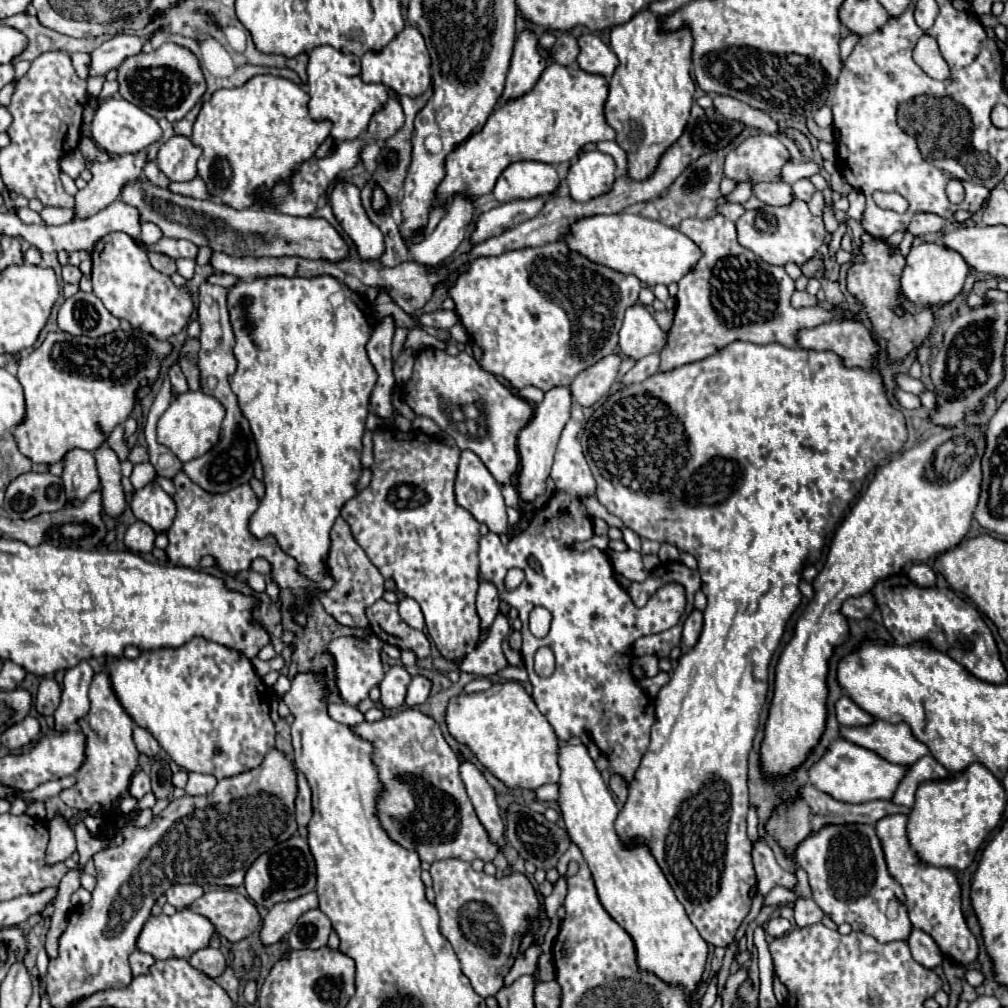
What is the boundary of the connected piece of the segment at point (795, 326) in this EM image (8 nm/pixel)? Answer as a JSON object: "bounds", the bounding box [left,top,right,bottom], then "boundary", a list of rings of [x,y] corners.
{"bounds":[661,214,847,372],"boundary":[[[715,214],[709,220],[685,218],[679,230],[699,246],[701,258],[679,280],[675,322],[661,352],[661,372],[703,360],[735,340],[797,346],[797,332],[801,328],[815,328],[833,318],[847,316],[841,310],[823,310],[819,306],[793,308],[789,298],[795,292],[795,284],[785,268],[767,264],[751,250],[739,246],[735,224],[723,214]]]}

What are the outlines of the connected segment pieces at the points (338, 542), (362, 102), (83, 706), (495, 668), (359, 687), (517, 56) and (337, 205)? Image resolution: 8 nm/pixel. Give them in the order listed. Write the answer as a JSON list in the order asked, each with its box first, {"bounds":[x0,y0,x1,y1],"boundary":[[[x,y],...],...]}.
[{"bounds":[317,516,385,628],"boundary":[[[341,516],[335,520],[335,524],[331,528],[331,548],[329,548],[327,558],[325,558],[325,566],[327,566],[327,574],[335,580],[333,588],[317,594],[317,598],[319,598],[321,606],[325,608],[325,612],[331,614],[343,626],[367,628],[369,620],[365,616],[365,608],[371,606],[373,602],[377,602],[383,596],[385,578],[371,564],[371,560],[367,558],[363,548],[355,542],[349,524]]]},{"bounds":[309,46,387,142],"boundary":[[[317,46],[309,52],[309,114],[313,120],[331,120],[331,136],[337,142],[361,136],[367,130],[373,112],[387,102],[387,88],[383,84],[365,84],[359,72],[361,62],[355,54],[343,54],[331,46]]]},{"bounds":[55,660,95,732],"boundary":[[[85,660],[65,672],[61,704],[55,710],[57,732],[63,732],[67,724],[75,724],[79,718],[83,718],[89,712],[87,690],[89,690],[93,674],[95,674],[93,668]]]},{"bounds":[459,612,511,678],"boundary":[[[499,612],[499,616],[495,618],[495,622],[489,628],[487,640],[483,640],[469,656],[463,658],[463,662],[459,664],[461,670],[487,678],[487,676],[497,674],[501,668],[505,668],[507,660],[503,656],[501,642],[509,632],[511,632],[511,626],[509,626],[507,618]]]},{"bounds":[327,634,385,706],"boundary":[[[371,634],[367,640],[343,636],[343,638],[335,638],[327,644],[327,654],[331,654],[333,662],[335,662],[335,686],[345,704],[357,706],[361,700],[365,700],[369,696],[369,690],[373,686],[381,684],[381,680],[385,676],[383,664],[379,658],[381,648],[383,648],[383,642],[375,634]]]},{"bounds":[499,30,547,104],"boundary":[[[523,30],[515,42],[505,90],[503,90],[499,102],[503,104],[507,100],[517,100],[523,94],[527,94],[537,84],[545,66],[547,66],[547,62],[543,56],[539,56],[537,40],[535,40],[533,32]]]},{"bounds":[331,184,385,262],"boundary":[[[337,184],[331,194],[331,206],[337,222],[353,240],[359,258],[365,262],[379,262],[385,252],[385,236],[363,210],[359,190],[351,184]]]}]

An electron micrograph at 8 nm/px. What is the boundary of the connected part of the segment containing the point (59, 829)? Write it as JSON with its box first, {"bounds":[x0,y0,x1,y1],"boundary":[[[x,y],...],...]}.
{"bounds":[47,814,75,864],"boundary":[[[61,814],[49,818],[47,824],[49,824],[49,834],[51,834],[49,848],[47,848],[47,862],[49,864],[63,862],[75,852],[73,828],[65,820],[65,816],[61,816]]]}

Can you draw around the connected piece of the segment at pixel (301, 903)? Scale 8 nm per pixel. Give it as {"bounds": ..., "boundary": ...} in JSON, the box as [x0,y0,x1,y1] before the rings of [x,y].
{"bounds":[261,892,319,944],"boundary":[[[309,892],[307,896],[299,896],[299,900],[275,904],[275,908],[271,908],[263,920],[261,940],[265,944],[279,942],[295,926],[299,916],[311,908],[317,908],[317,904],[319,904],[319,900],[317,900],[315,892]]]}

